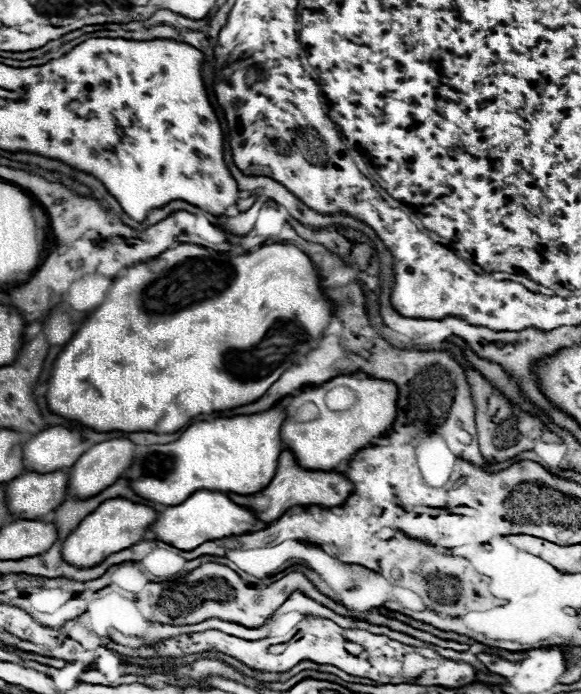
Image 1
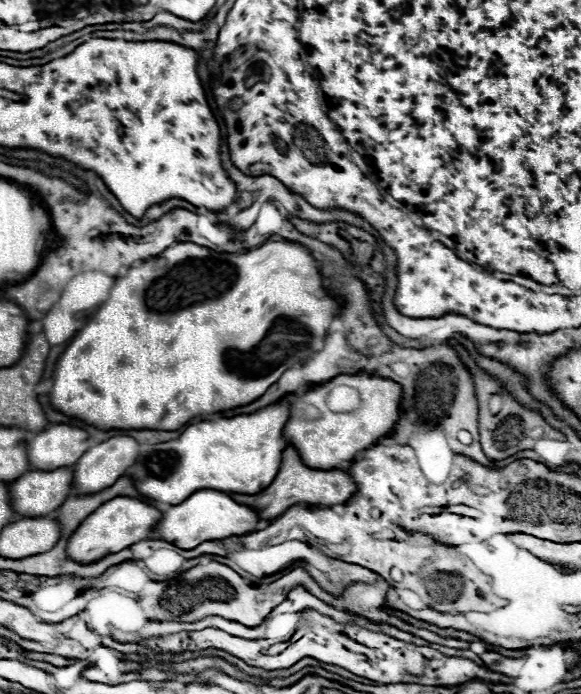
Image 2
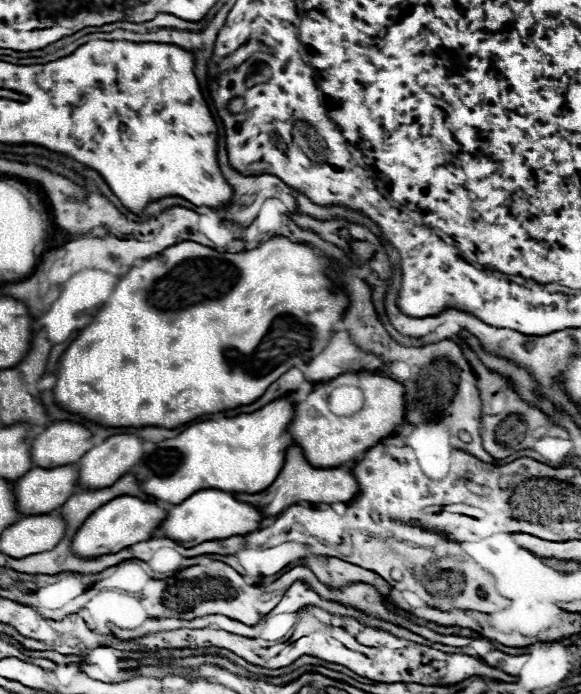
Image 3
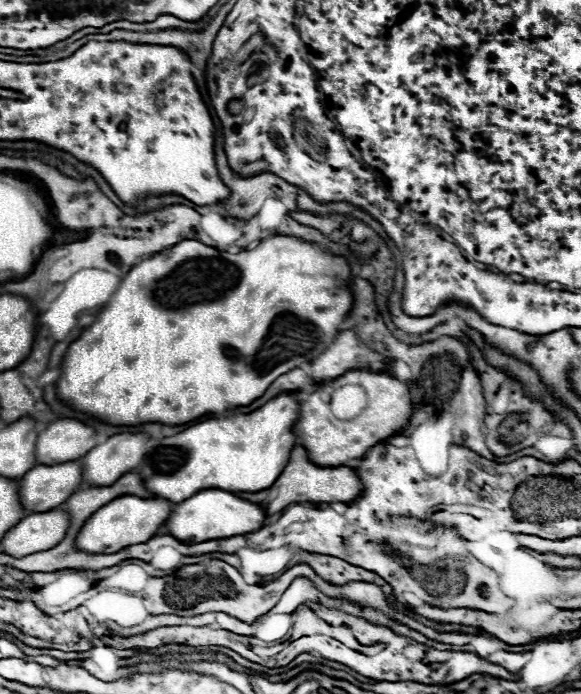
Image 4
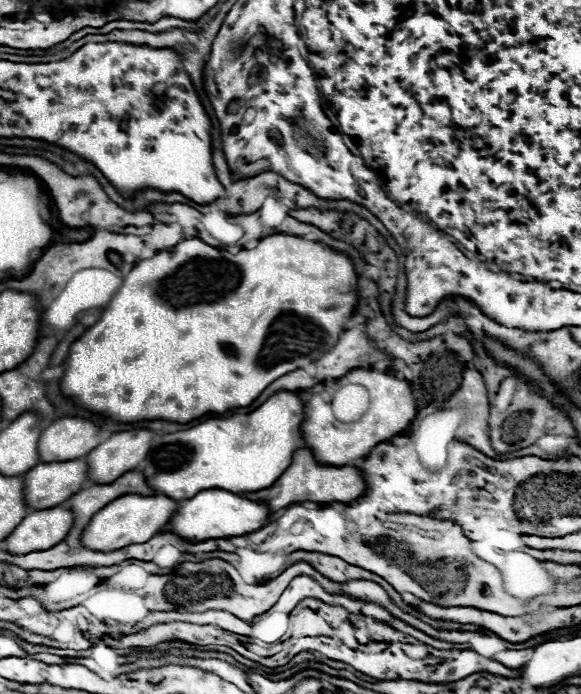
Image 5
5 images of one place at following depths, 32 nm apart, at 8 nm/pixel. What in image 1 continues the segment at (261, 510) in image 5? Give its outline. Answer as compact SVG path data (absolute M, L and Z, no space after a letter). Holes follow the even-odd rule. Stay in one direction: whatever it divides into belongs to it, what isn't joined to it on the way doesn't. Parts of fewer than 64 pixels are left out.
M200 490L200 492L194 492L190 498L186 498L182 504L168 506L164 512L160 512L160 520L156 520L150 526L150 532L156 536L156 540L164 540L166 544L172 544L180 550L194 550L206 540L218 540L226 536L252 532L256 522L258 518L252 510L248 510L246 506L234 504L226 494Z

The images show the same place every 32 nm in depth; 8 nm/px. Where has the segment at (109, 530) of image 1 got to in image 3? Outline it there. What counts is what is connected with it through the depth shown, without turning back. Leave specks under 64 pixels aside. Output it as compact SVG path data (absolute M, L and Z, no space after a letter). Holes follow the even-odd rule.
M118 496L88 516L72 540L72 552L78 556L102 556L120 552L120 548L128 548L128 544L146 542L152 538L166 514L166 508L162 508L158 502L144 502L136 496Z

